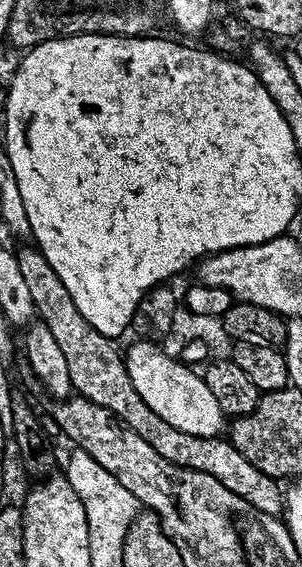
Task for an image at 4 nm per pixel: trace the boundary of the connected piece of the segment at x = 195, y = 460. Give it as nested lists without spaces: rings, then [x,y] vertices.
[[[36,246],[18,247],[16,253],[19,270],[23,273],[23,279],[31,290],[33,311],[51,330],[55,342],[59,342],[59,346],[63,350],[63,358],[67,358],[67,371],[71,373],[73,392],[76,395],[84,396],[85,399],[103,406],[121,423],[126,424],[131,430],[135,430],[135,434],[139,434],[139,438],[143,438],[143,442],[151,445],[161,455],[162,460],[171,464],[178,464],[180,468],[190,468],[192,472],[206,472],[211,474],[211,478],[219,478],[219,482],[223,482],[223,486],[227,486],[227,490],[239,494],[239,498],[243,498],[247,502],[251,502],[251,506],[255,506],[258,512],[277,516],[282,511],[282,485],[272,476],[260,472],[251,462],[247,462],[235,450],[233,444],[229,443],[228,439],[183,434],[183,430],[175,430],[175,426],[171,426],[171,422],[163,422],[163,418],[159,418],[159,414],[155,414],[155,410],[151,410],[151,406],[147,406],[147,402],[143,402],[143,398],[139,398],[139,394],[133,389],[129,381],[122,353],[113,349],[114,341],[110,337],[99,334],[99,330],[95,330],[95,326],[91,326],[91,322],[87,322],[87,318],[83,318],[83,314],[79,314],[79,306],[75,306],[75,298],[71,298],[67,286],[63,286],[63,278],[59,278],[59,274],[55,274],[55,270],[51,270],[51,262],[47,262],[47,258],[41,253],[40,248]]]

